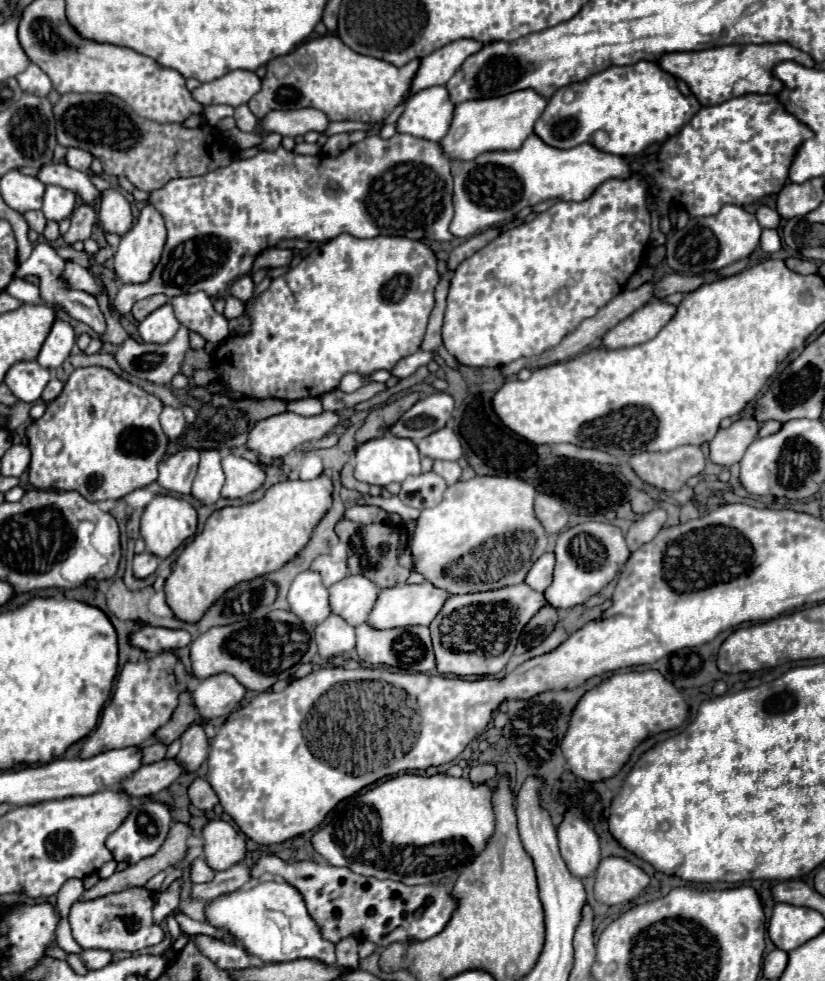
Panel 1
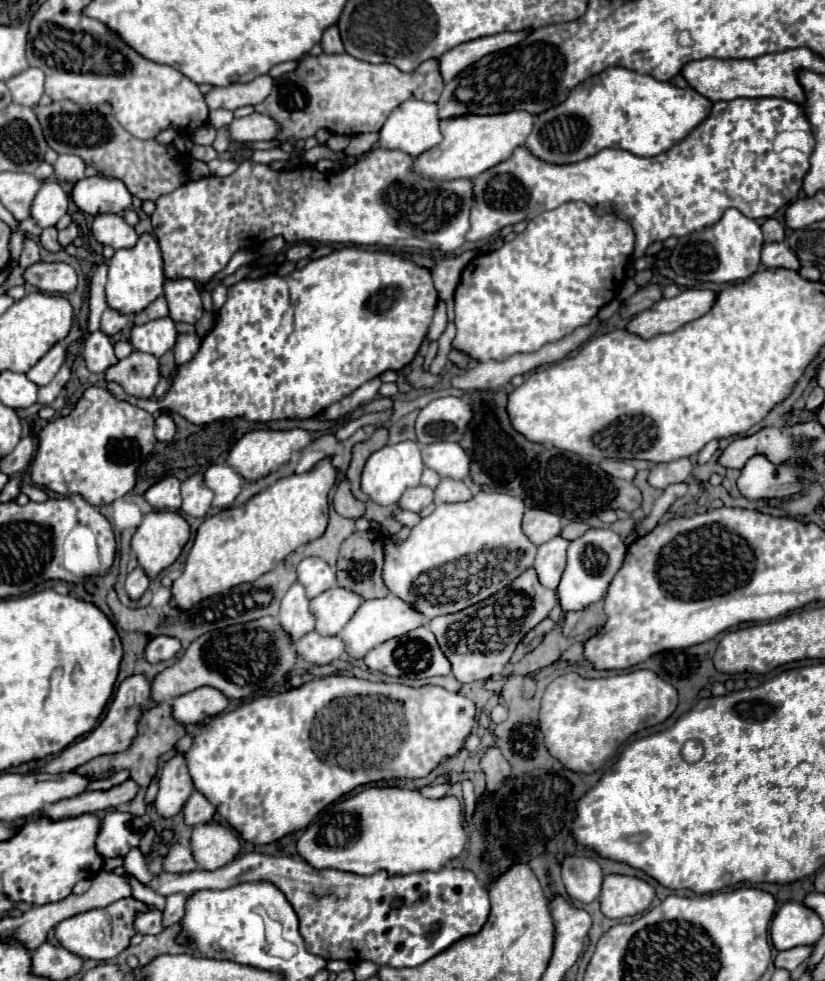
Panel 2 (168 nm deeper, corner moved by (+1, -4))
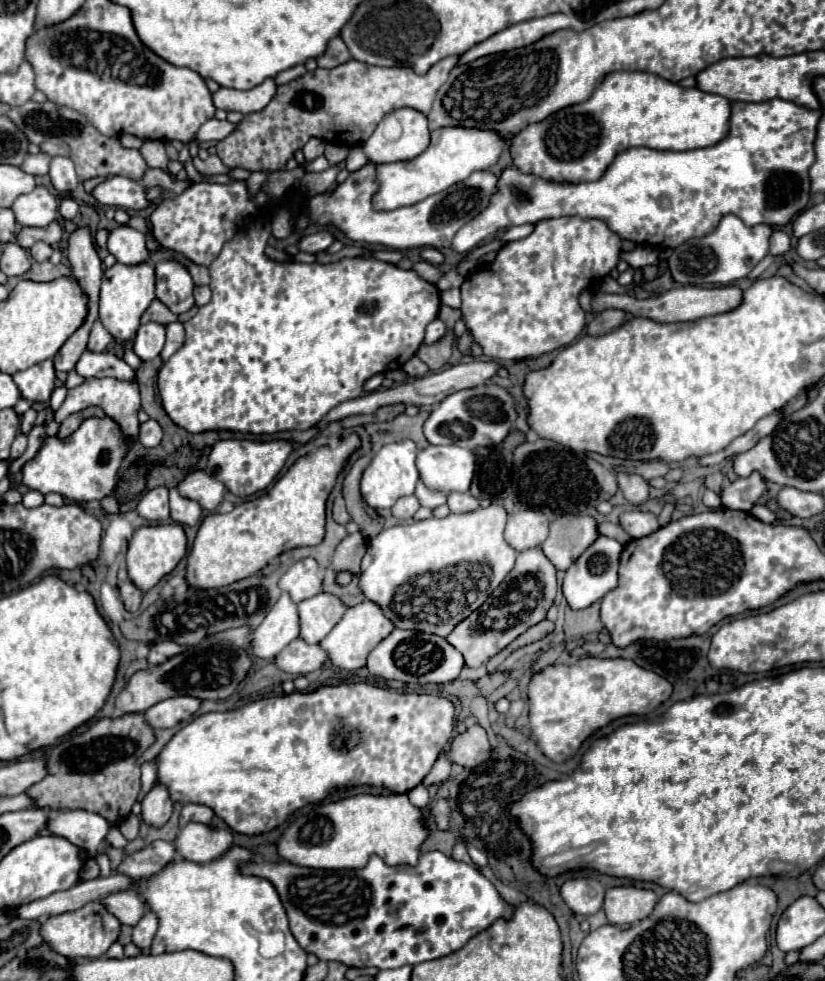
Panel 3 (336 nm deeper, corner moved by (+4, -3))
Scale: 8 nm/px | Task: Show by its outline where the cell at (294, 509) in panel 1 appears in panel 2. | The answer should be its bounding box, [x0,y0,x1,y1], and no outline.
[171,458,337,610]

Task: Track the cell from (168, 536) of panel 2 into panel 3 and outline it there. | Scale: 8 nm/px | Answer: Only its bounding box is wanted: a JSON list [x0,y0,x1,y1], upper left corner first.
[126,523,186,591]

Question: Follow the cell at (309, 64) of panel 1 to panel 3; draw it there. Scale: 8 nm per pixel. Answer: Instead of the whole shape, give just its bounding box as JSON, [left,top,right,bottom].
[216,57,458,171]

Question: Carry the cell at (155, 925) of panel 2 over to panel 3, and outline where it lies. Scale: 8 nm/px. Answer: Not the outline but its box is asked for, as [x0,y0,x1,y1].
[102,891,148,927]

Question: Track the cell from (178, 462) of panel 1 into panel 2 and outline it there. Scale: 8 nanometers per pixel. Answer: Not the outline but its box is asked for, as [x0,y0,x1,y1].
[145,476,181,512]

